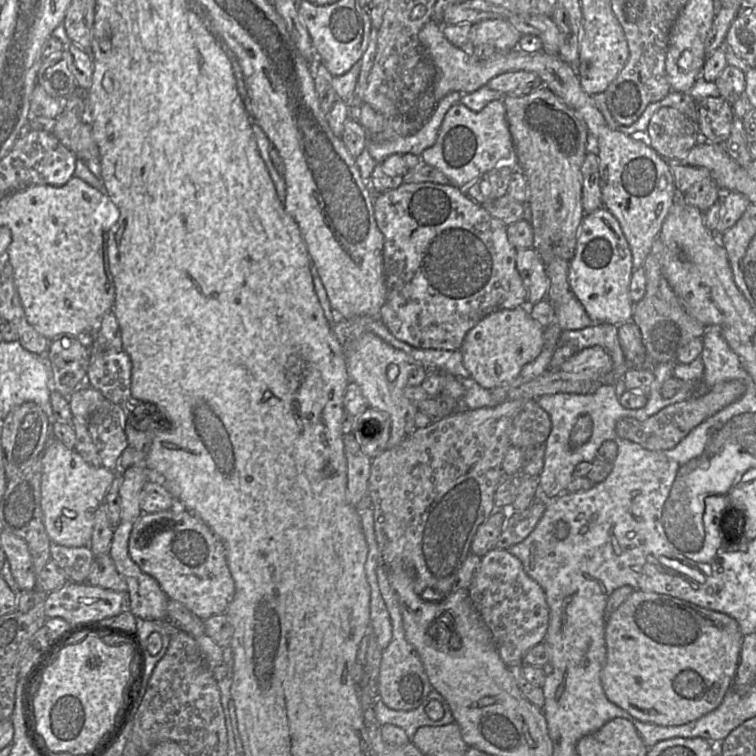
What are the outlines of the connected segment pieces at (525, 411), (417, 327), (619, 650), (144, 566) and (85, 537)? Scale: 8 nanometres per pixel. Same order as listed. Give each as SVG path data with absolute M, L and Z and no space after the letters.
M537 399L528 400L512 422L510 442L519 448L536 448L544 444L551 431L551 420Z
M404 182L398 188L379 193L374 200L376 224L384 236L383 267L386 284L386 300L380 310L380 319L396 338L421 349L458 350L467 335L486 315L503 309L515 309L527 306L527 289L516 268L516 248L507 237L507 225L493 217L485 208L473 201L465 192L452 184L432 182Z
M634 590L606 619L606 660L601 683L607 699L644 723L680 726L715 710L732 686L743 634L732 617L671 595Z
M187 510L143 513L134 524L129 555L142 572L153 577L169 599L185 605L203 621L225 613L235 594L223 541Z
M53 438L42 452L41 509L51 543L65 547L90 545L94 514L105 502L108 489L119 475L102 466L93 467L81 456Z

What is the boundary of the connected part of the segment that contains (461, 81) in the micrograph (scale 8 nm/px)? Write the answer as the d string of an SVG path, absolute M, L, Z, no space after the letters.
M434 21L423 26L418 38L424 54L436 71L433 83L433 96L436 102L451 92L472 93L486 86L489 80L500 74L528 71L537 73L544 86L584 120L588 128L588 151L595 151L599 159L603 206L620 224L632 253L633 271L643 267L678 195L667 160L645 139L634 138L610 128L593 97L581 87L576 68L558 55L550 55L542 50L527 53L517 47L508 51L495 51L487 60L478 61L470 56L469 49L460 49L451 44L442 32L442 25Z

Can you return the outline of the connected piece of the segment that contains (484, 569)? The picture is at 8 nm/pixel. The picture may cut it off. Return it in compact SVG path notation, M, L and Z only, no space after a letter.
M493 548L481 557L468 588L470 599L490 630L502 661L508 666L523 664L526 652L544 641L549 607L541 586L524 571L521 561L506 549Z

